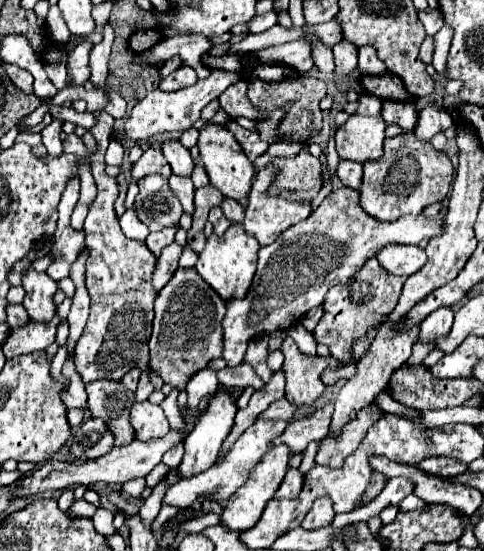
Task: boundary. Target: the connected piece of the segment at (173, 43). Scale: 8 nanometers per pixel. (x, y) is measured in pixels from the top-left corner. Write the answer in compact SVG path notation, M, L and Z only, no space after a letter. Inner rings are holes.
M175 35L175 37L169 37L165 41L157 43L139 61L141 63L145 61L145 65L147 63L159 65L159 63L165 63L173 55L181 55L183 63L193 67L197 71L199 79L205 79L211 71L205 69L205 65L201 65L201 55L211 51L211 47L213 47L213 43L203 35Z

